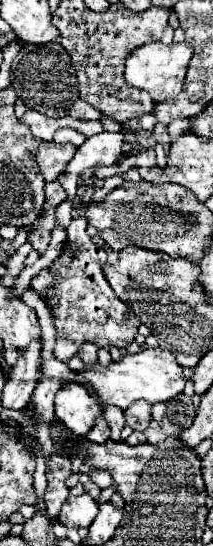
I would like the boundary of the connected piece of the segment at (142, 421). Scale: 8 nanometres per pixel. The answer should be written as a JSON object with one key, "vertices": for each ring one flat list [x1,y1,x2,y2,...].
{"vertices":[[135,401,129,409,125,409,125,425,133,431,145,431,151,423,151,405,147,401]]}

